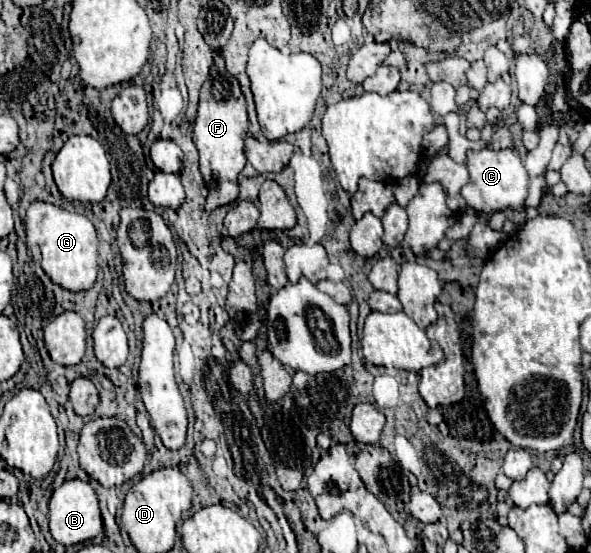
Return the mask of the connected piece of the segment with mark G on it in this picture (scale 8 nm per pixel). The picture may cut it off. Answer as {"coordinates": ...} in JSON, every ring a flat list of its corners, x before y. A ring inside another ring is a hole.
{"coordinates":[[32,203,26,211,26,245,32,253,38,253,40,257,40,267,44,273,60,287,68,291,86,291,94,285,96,275,98,275,98,239,96,239,96,229,90,219,78,213,64,211,60,207,54,207,50,203]]}

